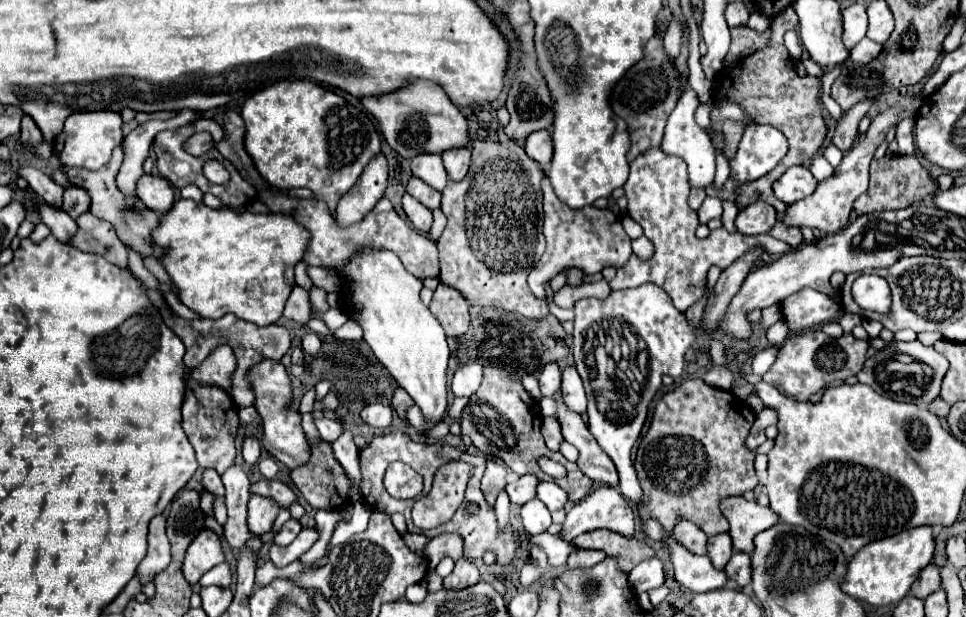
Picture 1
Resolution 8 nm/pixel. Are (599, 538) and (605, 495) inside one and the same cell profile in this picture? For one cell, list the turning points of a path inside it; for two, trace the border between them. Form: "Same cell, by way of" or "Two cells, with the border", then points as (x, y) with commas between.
Two cells, with the border (571, 542), (578, 535), (583, 535), (585, 532), (594, 529), (609, 529), (623, 535), (625, 538), (634, 538)

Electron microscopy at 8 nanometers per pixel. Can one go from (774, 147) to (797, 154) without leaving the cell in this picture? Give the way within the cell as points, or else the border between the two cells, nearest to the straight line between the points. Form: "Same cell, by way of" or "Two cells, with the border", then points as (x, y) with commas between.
Two cells, with the border (767, 174), (774, 170), (778, 163), (786, 156), (789, 143), (785, 135), (778, 131), (776, 127), (772, 127), (770, 124), (760, 124)

